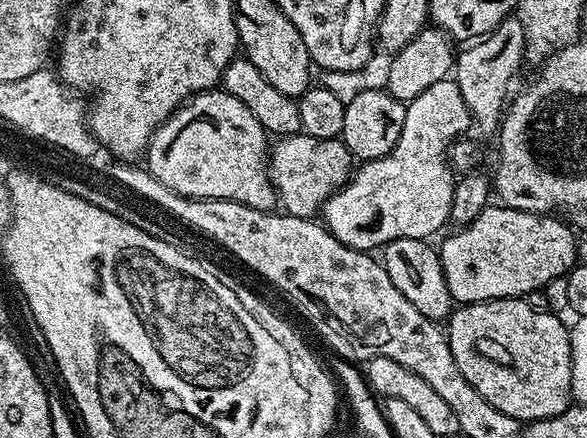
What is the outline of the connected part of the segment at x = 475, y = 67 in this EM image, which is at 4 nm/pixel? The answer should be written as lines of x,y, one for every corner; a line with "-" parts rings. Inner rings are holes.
516,17
506,18
490,34
469,42
465,47
468,48
454,59
456,84
462,93
462,101
466,101
474,127
484,135
495,136
510,99
508,86
526,60
523,27

